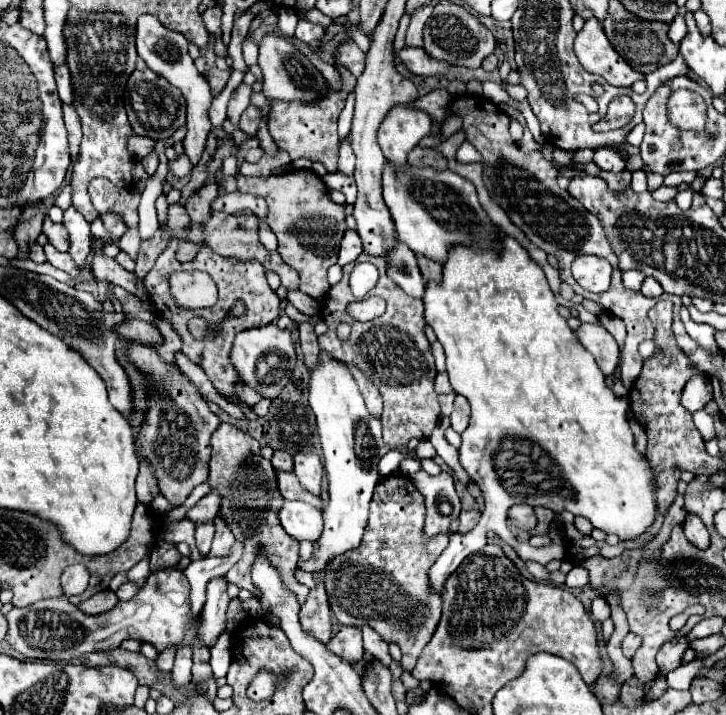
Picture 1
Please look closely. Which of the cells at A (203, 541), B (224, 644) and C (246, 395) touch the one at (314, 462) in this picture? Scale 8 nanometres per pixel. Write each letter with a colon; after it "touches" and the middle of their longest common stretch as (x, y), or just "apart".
A: apart
B: apart
C: apart

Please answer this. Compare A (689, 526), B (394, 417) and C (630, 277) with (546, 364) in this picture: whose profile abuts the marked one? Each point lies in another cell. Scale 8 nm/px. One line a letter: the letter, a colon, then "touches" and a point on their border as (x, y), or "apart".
A: apart
B: touches (423, 311)
C: apart

